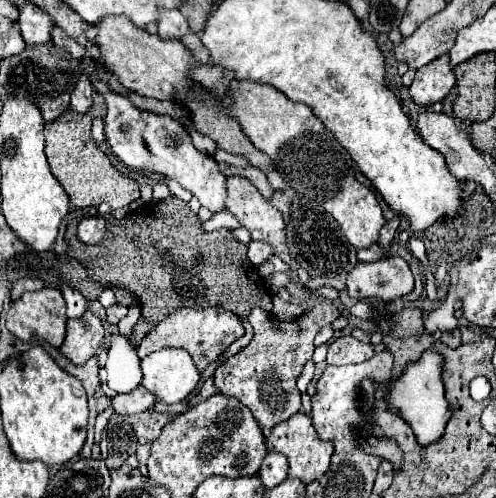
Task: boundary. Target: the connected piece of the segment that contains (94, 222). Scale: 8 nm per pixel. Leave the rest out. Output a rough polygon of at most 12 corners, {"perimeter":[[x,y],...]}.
{"perimeter":[[102,217],[78,223],[78,239],[88,245],[100,243],[106,233]]}

